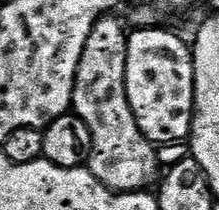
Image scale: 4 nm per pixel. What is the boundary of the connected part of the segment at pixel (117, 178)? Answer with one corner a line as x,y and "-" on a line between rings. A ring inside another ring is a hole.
103,16
92,28
80,68
76,68
76,84
72,92
73,113
88,124
92,132
92,148
88,168
100,184
120,194
146,192
159,181
160,163
155,143
140,132
140,124
128,104
126,69
128,68
128,30
122,27
118,16

